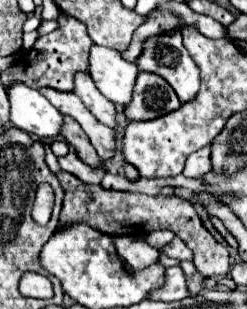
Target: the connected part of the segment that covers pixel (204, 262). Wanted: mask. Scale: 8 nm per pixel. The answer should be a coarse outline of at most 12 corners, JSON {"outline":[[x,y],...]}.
{"outline":[[57,178],[57,230],[89,224],[109,236],[171,230],[197,272],[229,272],[229,252],[179,196],[115,192]]}

